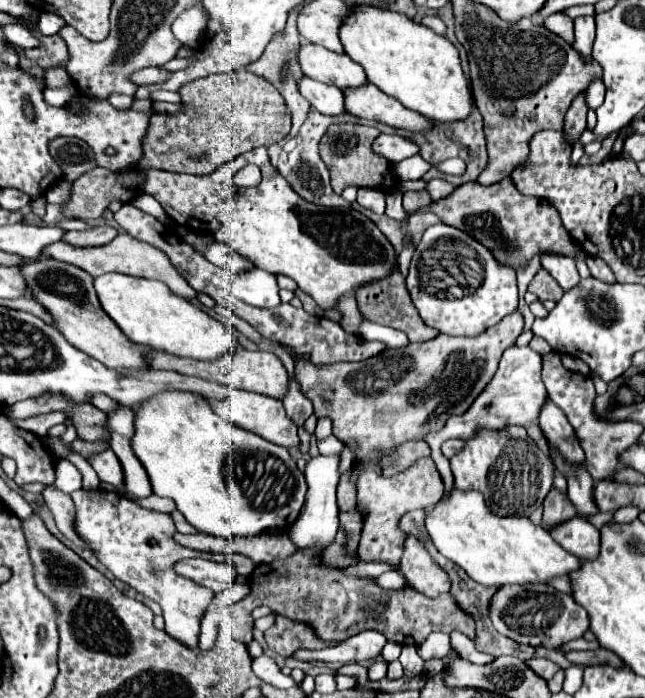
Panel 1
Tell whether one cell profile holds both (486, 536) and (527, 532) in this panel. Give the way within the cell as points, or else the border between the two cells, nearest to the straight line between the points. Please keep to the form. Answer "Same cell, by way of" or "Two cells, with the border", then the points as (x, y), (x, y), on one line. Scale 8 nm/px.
Same cell, by way of (507, 538)

